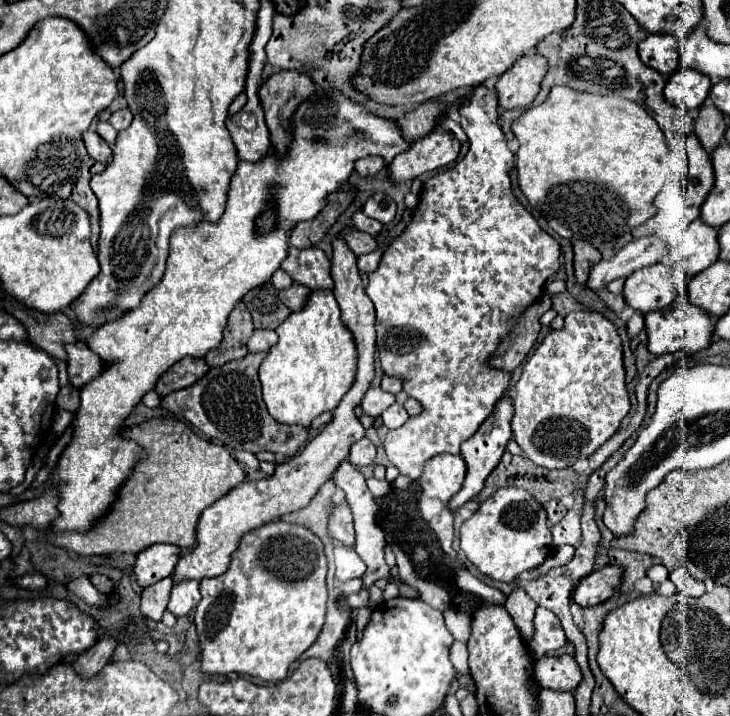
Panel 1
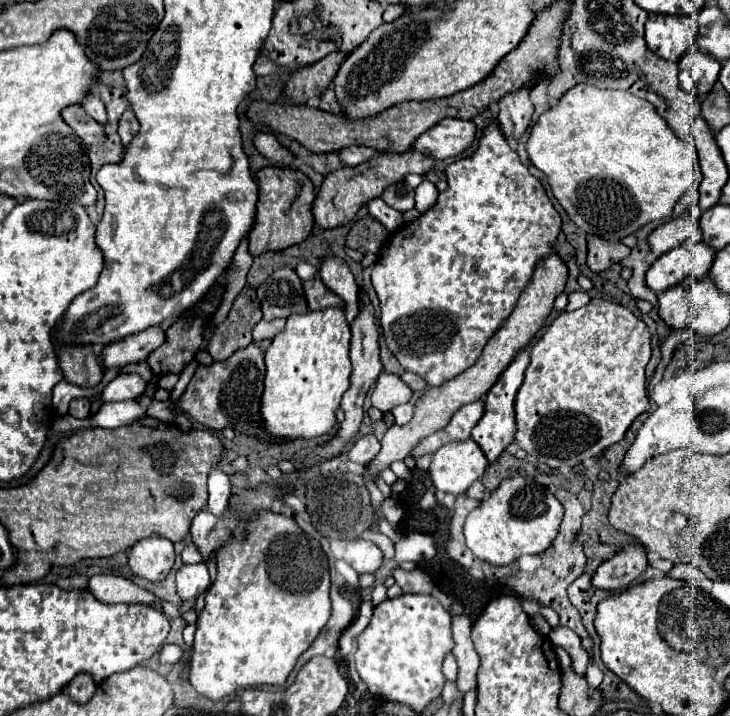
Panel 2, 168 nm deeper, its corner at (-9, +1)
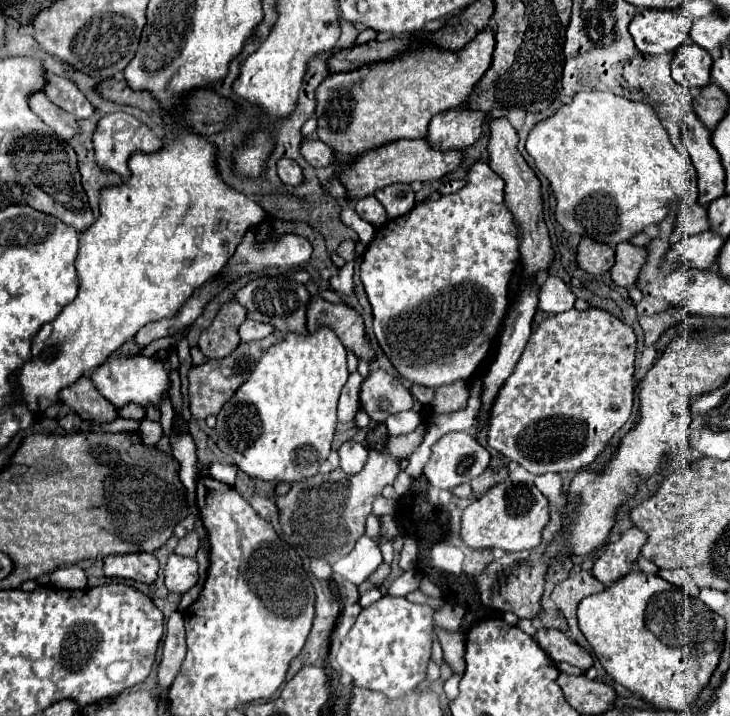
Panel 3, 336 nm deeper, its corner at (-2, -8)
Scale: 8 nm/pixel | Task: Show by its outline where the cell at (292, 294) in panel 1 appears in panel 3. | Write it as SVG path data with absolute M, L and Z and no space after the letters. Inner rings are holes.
M314 295L310 297L306 317L308 317L308 331L316 331L320 325L328 325L340 337L340 341L356 353L358 359L370 361L374 357L374 349L364 339L362 315L352 307L334 305L322 299L320 295Z

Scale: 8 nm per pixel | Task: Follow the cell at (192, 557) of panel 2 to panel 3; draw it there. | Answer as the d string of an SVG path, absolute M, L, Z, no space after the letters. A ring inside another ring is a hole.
M192 531L192 533L188 533L188 535L178 543L178 547L174 549L174 553L184 555L184 557L194 557L196 551L198 551L198 547L200 547L200 543L198 543L198 533Z

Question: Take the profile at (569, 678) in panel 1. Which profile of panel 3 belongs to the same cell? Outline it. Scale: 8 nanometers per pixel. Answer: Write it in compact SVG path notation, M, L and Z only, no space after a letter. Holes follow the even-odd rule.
M542 629L534 635L534 639L556 663L566 661L582 671L588 671L592 667L592 657L572 639L568 639L560 629Z

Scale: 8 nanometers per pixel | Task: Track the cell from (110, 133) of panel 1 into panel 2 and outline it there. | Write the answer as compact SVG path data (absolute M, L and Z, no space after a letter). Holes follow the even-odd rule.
M89 92L85 98L83 98L83 108L85 112L95 118L99 124L105 124L107 122L107 114L105 114L105 104L99 96L95 96L93 92Z

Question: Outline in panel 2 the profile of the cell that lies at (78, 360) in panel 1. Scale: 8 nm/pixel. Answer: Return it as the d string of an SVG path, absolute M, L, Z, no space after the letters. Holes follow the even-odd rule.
M151 326L139 334L127 336L119 342L105 346L103 350L105 366L111 368L111 366L125 366L131 362L141 362L163 342L165 342L165 330L161 326Z

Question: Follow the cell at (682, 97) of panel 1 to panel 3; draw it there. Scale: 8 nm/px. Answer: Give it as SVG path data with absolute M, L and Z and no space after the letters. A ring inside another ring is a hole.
M682 43L678 51L674 51L672 59L672 79L686 89L702 89L710 83L712 57L706 49L694 43Z

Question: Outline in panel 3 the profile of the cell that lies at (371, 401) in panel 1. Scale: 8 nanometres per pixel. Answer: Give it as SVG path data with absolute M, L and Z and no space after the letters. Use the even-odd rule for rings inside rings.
M374 369L362 383L360 405L376 423L382 423L388 415L412 409L412 403L410 391L382 369Z

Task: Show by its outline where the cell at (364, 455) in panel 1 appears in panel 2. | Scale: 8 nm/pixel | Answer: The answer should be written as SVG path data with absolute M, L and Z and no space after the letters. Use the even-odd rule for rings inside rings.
M367 434L367 436L359 436L355 440L355 444L349 448L347 452L347 458L351 462L357 462L357 464L367 464L369 460L373 460L373 456L381 450L381 444L379 440L373 436L373 434Z

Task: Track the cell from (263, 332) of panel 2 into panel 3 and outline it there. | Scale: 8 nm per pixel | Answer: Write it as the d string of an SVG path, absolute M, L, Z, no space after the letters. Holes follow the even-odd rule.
M246 319L240 325L240 339L242 341L258 341L258 339L264 339L264 337L268 337L272 333L276 333L276 329L272 325L266 325L266 323Z

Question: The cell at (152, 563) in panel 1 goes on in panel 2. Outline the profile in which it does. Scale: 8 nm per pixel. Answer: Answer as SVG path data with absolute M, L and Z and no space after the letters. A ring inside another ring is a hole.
M151 536L135 542L127 554L127 564L135 576L163 580L175 562L173 544L165 538Z

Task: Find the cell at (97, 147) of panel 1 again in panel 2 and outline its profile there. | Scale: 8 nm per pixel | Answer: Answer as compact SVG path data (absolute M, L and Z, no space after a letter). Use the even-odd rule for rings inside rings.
M79 104L65 106L61 110L61 118L75 130L75 134L85 142L85 144L101 144L105 134L103 126L97 124Z

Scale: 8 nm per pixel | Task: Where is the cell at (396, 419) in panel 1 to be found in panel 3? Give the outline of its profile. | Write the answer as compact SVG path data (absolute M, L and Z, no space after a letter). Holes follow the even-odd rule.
M402 411L402 413L394 413L386 419L386 427L390 435L402 435L402 433L412 433L418 425L420 425L422 417L420 413L414 411Z

